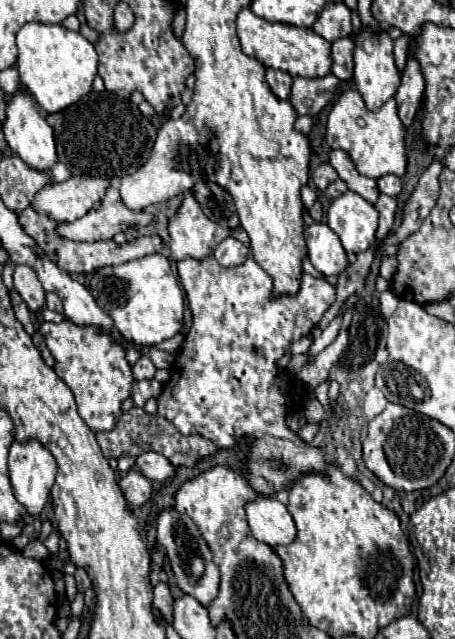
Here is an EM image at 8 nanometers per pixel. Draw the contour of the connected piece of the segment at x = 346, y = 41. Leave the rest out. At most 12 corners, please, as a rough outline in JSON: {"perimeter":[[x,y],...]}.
{"perimeter":[[351,37],[333,43],[333,75],[341,81],[353,77]]}

